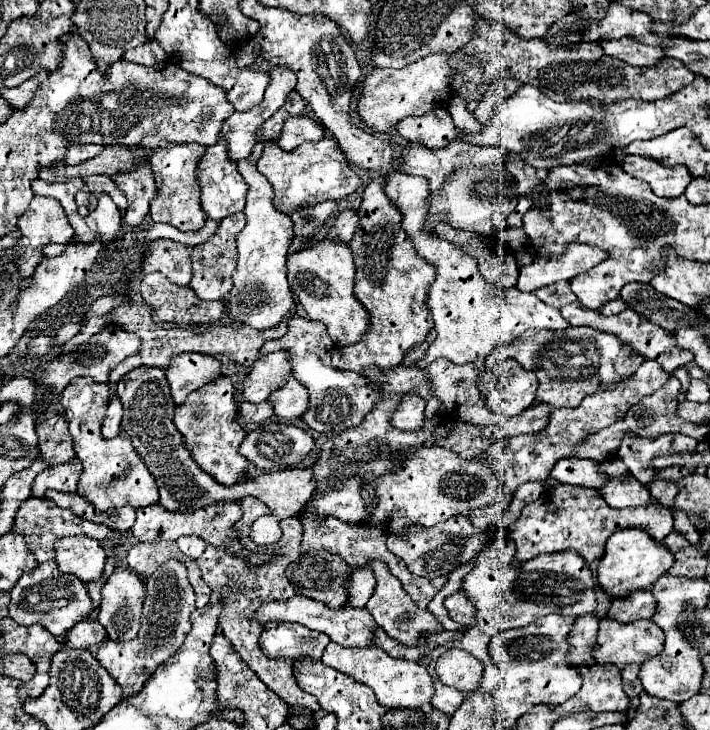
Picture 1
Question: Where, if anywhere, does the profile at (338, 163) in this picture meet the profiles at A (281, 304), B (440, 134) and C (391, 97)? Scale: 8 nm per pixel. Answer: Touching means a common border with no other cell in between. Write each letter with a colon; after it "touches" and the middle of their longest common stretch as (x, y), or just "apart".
A: touches (269, 183)
B: apart
C: apart

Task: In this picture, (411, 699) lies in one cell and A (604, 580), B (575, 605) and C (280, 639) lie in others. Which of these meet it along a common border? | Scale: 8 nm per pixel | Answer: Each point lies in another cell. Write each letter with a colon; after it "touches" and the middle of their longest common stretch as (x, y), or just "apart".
A: apart
B: touches (431, 683)
C: touches (323, 650)

